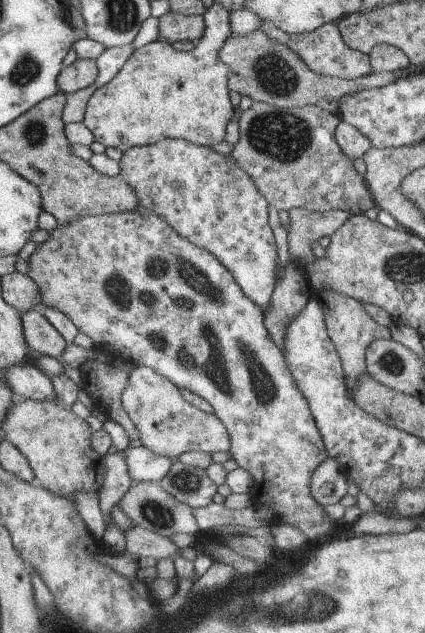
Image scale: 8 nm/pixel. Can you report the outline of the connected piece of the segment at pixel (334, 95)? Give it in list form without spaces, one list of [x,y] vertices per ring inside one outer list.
[[[261,29],[246,35],[232,33],[219,51],[219,58],[230,70],[229,88],[241,96],[247,95],[253,101],[262,101],[286,109],[314,104],[336,115],[341,112],[342,97],[358,90],[379,88],[398,79],[398,75],[393,72],[372,71],[370,75],[359,80],[345,80],[314,73],[293,49],[270,38]]]

